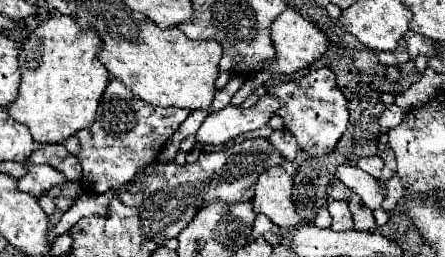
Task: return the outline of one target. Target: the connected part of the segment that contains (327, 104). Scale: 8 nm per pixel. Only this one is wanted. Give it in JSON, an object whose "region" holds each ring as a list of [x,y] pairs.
{"region":[[[330,68],[314,70],[292,82],[278,82],[270,86],[270,94],[278,96],[284,102],[284,106],[278,110],[278,116],[284,120],[286,130],[296,136],[298,146],[310,156],[330,152],[348,126],[348,100],[338,88]]]}

